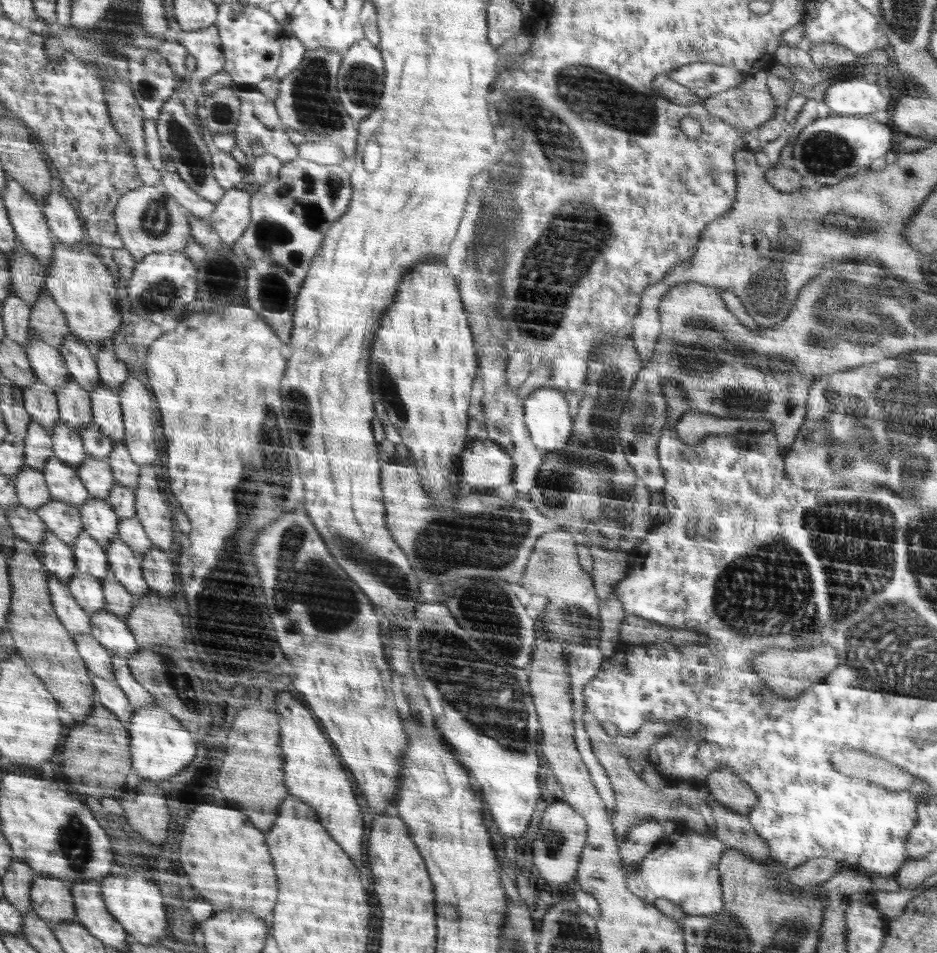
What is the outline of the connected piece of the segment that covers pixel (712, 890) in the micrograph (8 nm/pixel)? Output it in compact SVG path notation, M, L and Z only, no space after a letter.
M699 830L676 831L667 837L670 848L652 850L651 856L635 873L627 872L626 882L629 889L644 900L653 903L658 898L666 898L678 906L686 915L714 915L724 913L724 890L721 886L720 866L722 856L730 847L721 839L706 834L698 834Z

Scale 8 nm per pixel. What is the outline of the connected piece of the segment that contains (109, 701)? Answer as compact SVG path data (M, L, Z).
M92 672L91 675L96 685L98 702L114 711L125 723L131 724L136 708L126 691L116 681L106 680Z

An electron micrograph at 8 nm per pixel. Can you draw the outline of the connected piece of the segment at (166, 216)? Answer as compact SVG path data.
M145 184L125 194L117 206L117 223L125 239L126 249L137 262L154 253L182 252L191 244L190 234L193 234L191 220L184 213L180 202L168 194L164 185Z

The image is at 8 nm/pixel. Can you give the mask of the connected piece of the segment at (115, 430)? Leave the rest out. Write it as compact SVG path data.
M102 383L98 390L91 392L91 396L95 423L102 428L104 434L111 436L116 442L125 443L126 421L121 394Z

